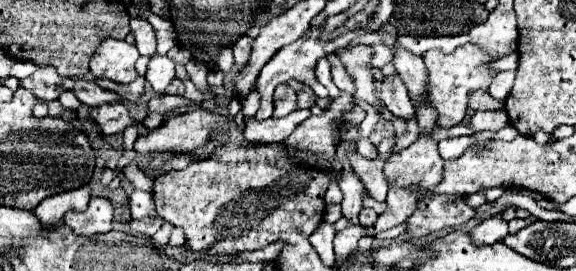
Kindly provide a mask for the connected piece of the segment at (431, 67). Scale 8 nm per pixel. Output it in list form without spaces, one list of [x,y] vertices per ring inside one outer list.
[[[474,44],[460,46],[452,54],[444,54],[439,50],[429,50],[422,58],[424,58],[426,70],[428,70],[428,98],[430,98],[432,106],[438,110],[438,126],[452,128],[466,118],[468,92],[478,90],[478,88],[488,90],[496,72],[482,70],[482,64],[492,62],[494,58],[488,58],[486,54],[482,54],[480,48]]]

